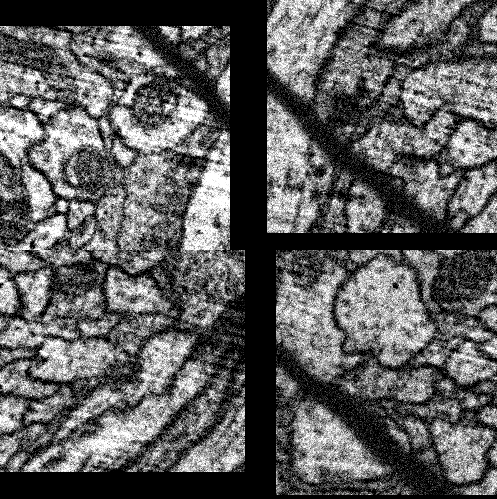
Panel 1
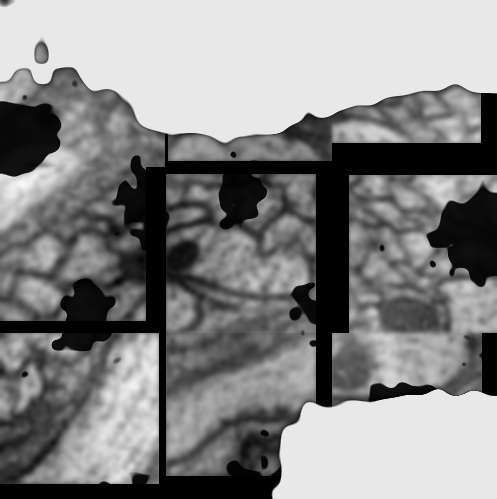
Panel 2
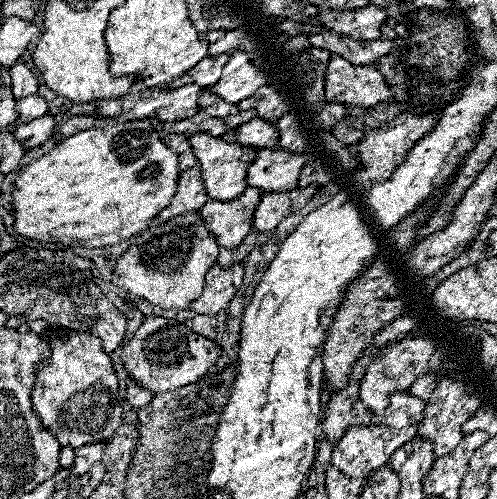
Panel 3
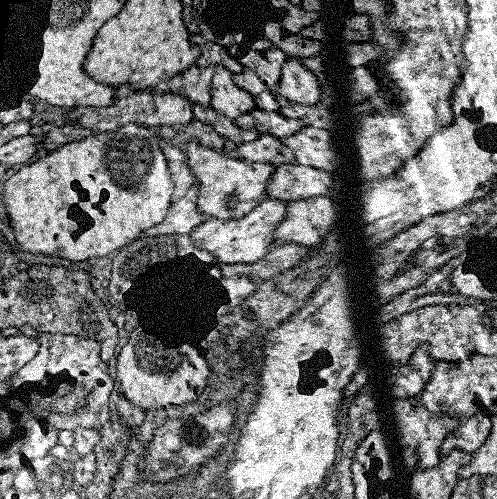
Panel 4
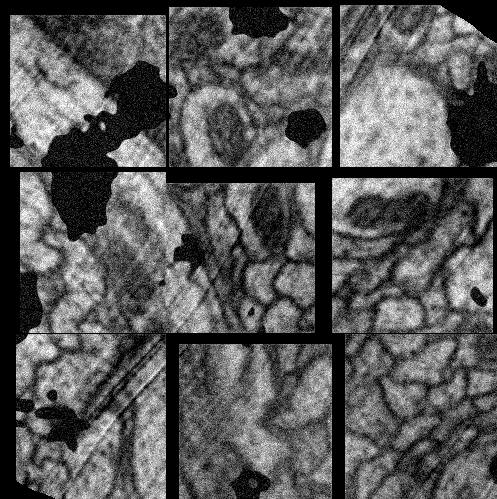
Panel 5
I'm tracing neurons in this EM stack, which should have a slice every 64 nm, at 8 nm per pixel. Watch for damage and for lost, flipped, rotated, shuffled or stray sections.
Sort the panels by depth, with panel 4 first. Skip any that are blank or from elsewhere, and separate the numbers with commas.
4, 2, 3, 1, 5

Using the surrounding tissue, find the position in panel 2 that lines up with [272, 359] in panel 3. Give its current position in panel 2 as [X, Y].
[112, 458]

